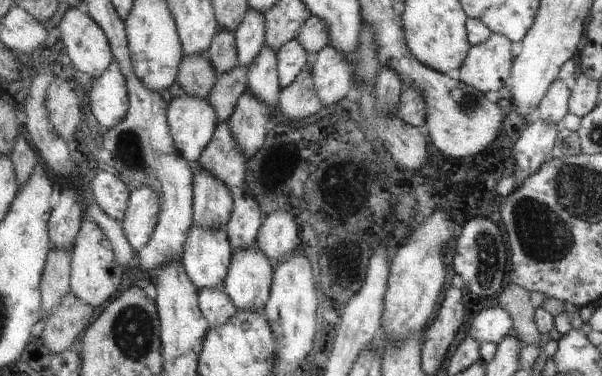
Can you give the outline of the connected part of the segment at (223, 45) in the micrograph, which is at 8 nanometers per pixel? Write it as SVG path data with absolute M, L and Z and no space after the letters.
M220 29L206 57L219 75L235 70L239 66L239 58L234 33Z

